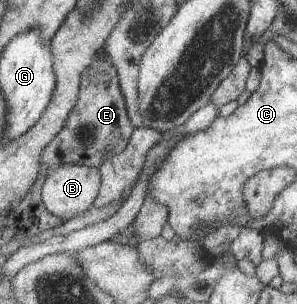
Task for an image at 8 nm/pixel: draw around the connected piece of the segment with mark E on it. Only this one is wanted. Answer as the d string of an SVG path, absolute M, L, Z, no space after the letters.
M96 59L83 71L79 105L72 110L62 132L44 148L42 163L48 167L50 174L65 165L89 165L100 169L110 158L126 149L135 130L127 112L118 70L108 60Z

